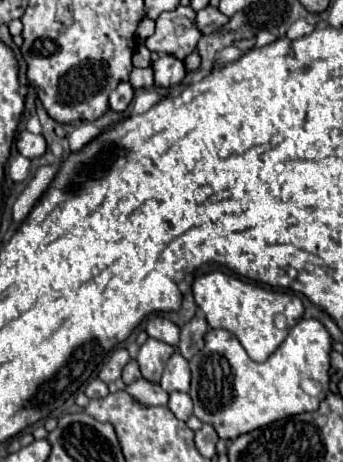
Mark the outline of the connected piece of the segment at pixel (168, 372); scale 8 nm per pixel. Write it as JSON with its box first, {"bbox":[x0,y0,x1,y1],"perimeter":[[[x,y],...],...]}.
{"bbox":[161,353,191,393],"perimeter":[[[173,353],[163,369],[163,377],[161,377],[161,387],[167,393],[173,391],[189,391],[189,379],[191,379],[191,371],[189,371],[189,363],[185,357],[181,357],[181,353]]]}

